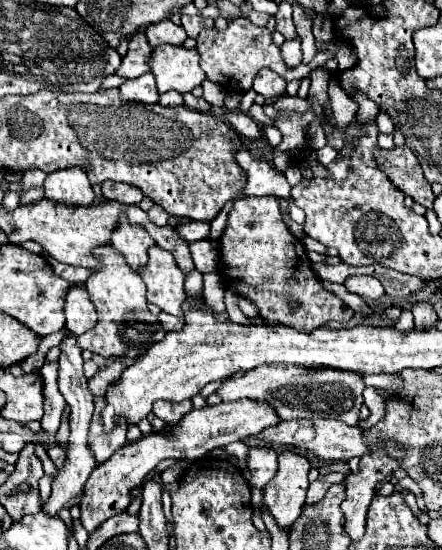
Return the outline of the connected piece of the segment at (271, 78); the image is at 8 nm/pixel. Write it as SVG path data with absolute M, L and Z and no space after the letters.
M263 69L263 73L259 73L255 77L255 83L253 83L253 91L257 95L263 95L269 103L281 99L285 95L285 79L279 77L277 73L269 71L269 69Z

